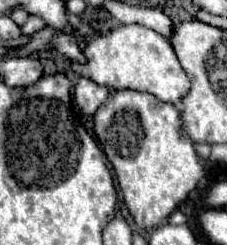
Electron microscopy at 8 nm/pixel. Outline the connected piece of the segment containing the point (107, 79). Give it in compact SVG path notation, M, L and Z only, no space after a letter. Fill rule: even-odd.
M121 25L119 29L109 31L107 35L95 35L83 47L87 63L71 61L71 69L77 75L93 79L93 83L119 91L133 89L157 95L157 99L167 103L177 103L191 87L185 71L181 69L171 43L153 29L143 25Z

